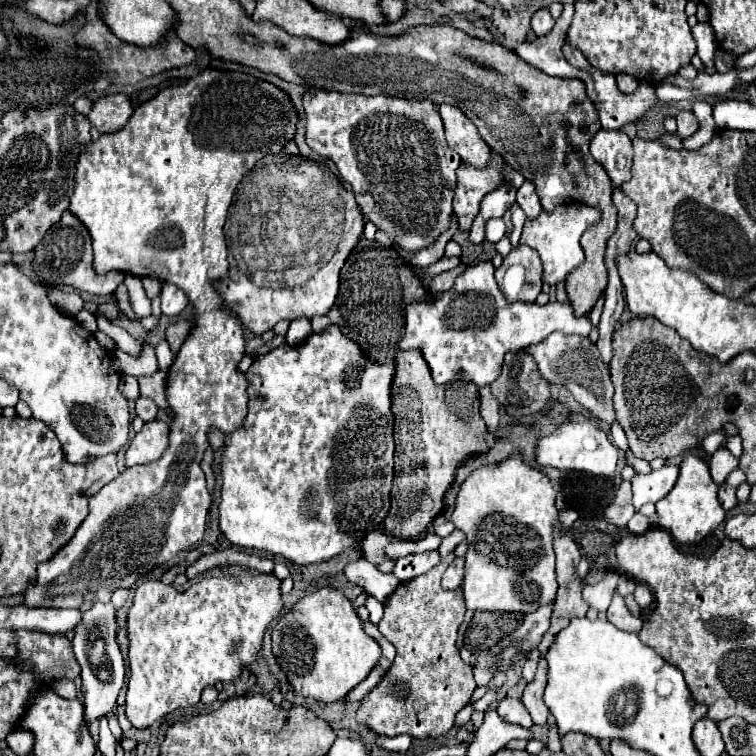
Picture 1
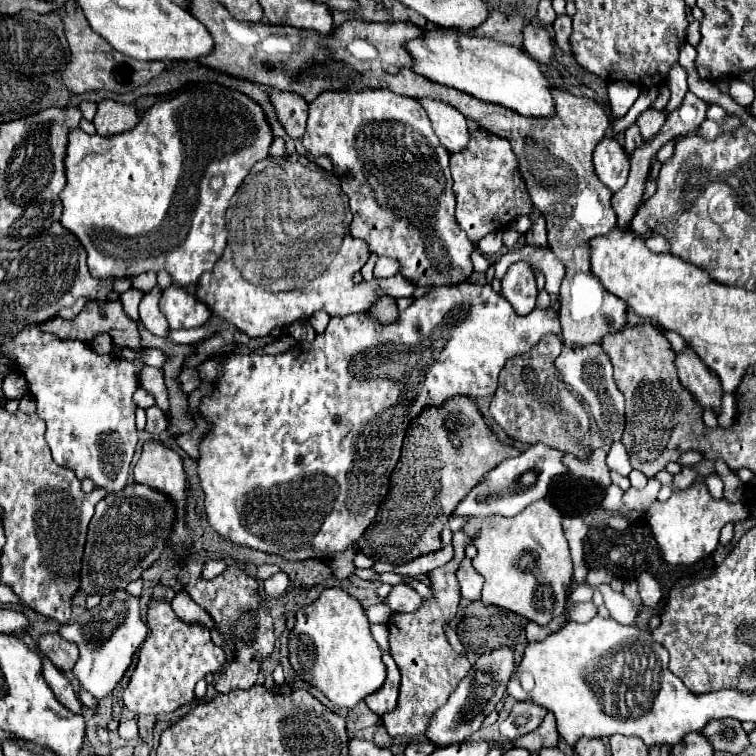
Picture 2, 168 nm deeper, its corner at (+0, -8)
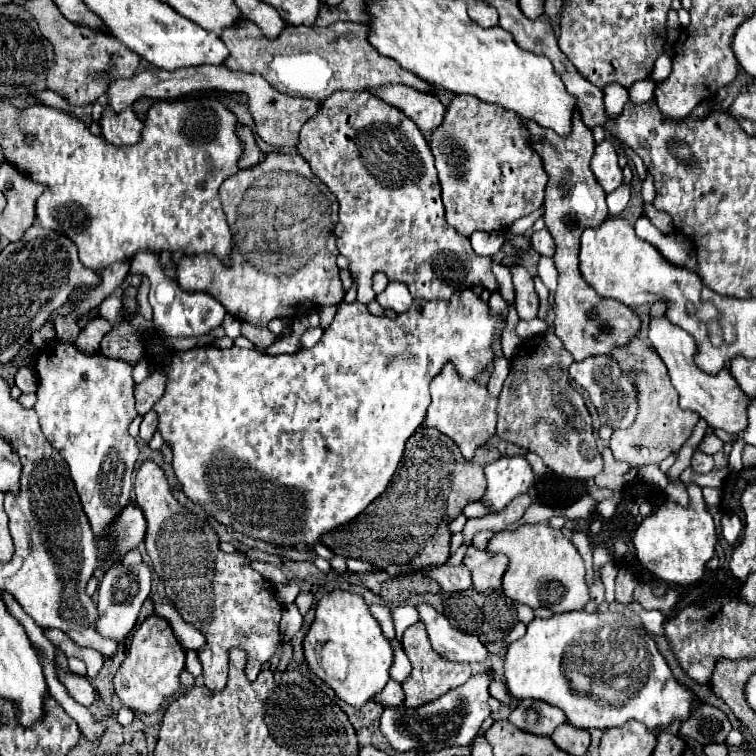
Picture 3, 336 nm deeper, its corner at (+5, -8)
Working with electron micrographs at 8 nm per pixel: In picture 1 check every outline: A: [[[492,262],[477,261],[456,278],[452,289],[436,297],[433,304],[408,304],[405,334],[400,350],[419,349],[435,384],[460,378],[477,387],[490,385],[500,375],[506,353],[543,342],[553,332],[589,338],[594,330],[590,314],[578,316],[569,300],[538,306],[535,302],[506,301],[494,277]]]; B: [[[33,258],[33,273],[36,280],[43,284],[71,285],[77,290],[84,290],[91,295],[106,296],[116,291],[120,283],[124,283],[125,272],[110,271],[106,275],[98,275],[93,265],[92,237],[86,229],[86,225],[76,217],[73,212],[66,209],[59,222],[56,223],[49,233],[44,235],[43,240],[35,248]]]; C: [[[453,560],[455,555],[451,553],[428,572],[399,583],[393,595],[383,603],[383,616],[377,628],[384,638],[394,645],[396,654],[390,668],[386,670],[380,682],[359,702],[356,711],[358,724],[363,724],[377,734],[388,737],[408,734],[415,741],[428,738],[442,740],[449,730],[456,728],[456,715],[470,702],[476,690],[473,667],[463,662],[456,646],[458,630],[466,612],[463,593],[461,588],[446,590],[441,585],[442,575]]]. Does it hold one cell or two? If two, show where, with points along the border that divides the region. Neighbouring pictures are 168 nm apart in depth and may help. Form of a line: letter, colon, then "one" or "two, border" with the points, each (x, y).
A: one
B: one
C: one

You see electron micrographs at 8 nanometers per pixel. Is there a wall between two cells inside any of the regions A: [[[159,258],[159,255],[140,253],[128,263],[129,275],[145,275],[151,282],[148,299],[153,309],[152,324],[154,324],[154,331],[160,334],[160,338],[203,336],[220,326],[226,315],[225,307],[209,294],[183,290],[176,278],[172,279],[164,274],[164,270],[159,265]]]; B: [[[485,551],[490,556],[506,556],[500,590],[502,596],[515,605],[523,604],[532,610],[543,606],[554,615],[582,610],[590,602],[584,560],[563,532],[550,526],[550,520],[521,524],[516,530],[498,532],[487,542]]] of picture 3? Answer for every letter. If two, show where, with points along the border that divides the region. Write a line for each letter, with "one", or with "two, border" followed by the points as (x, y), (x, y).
A: one
B: one

